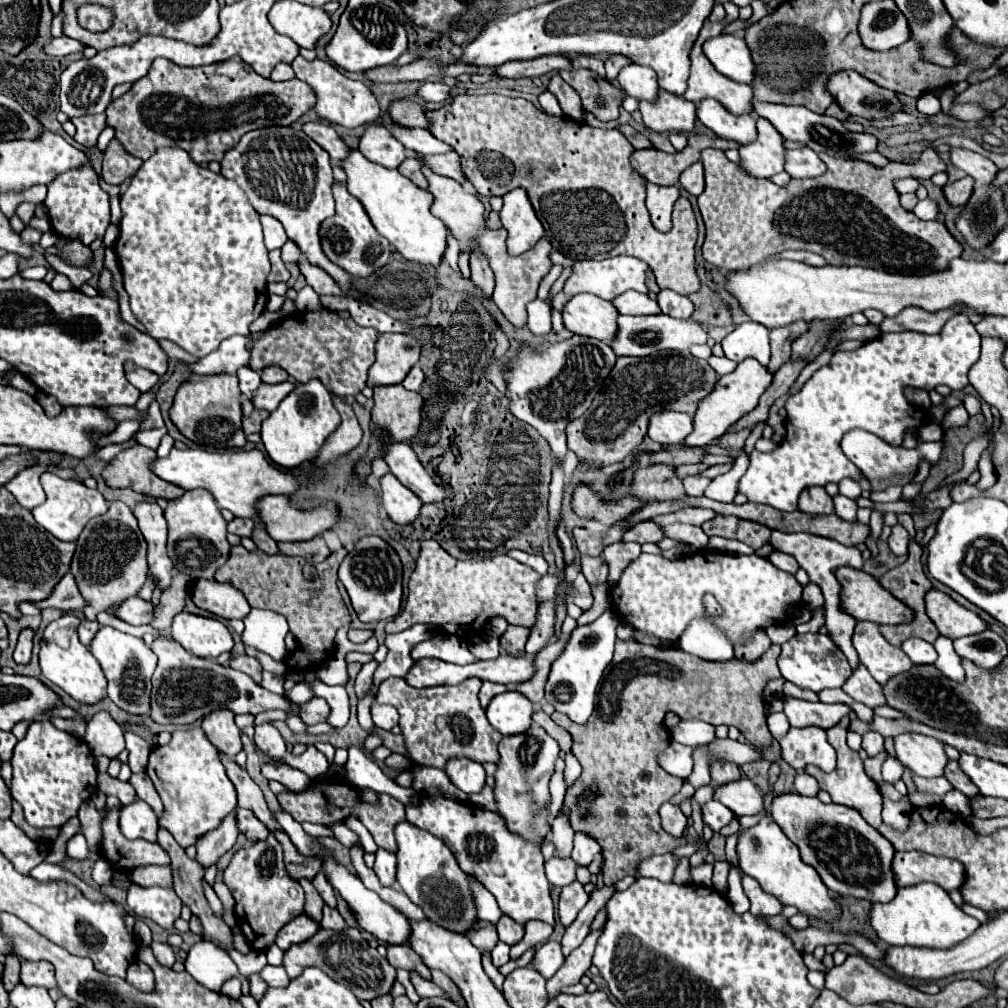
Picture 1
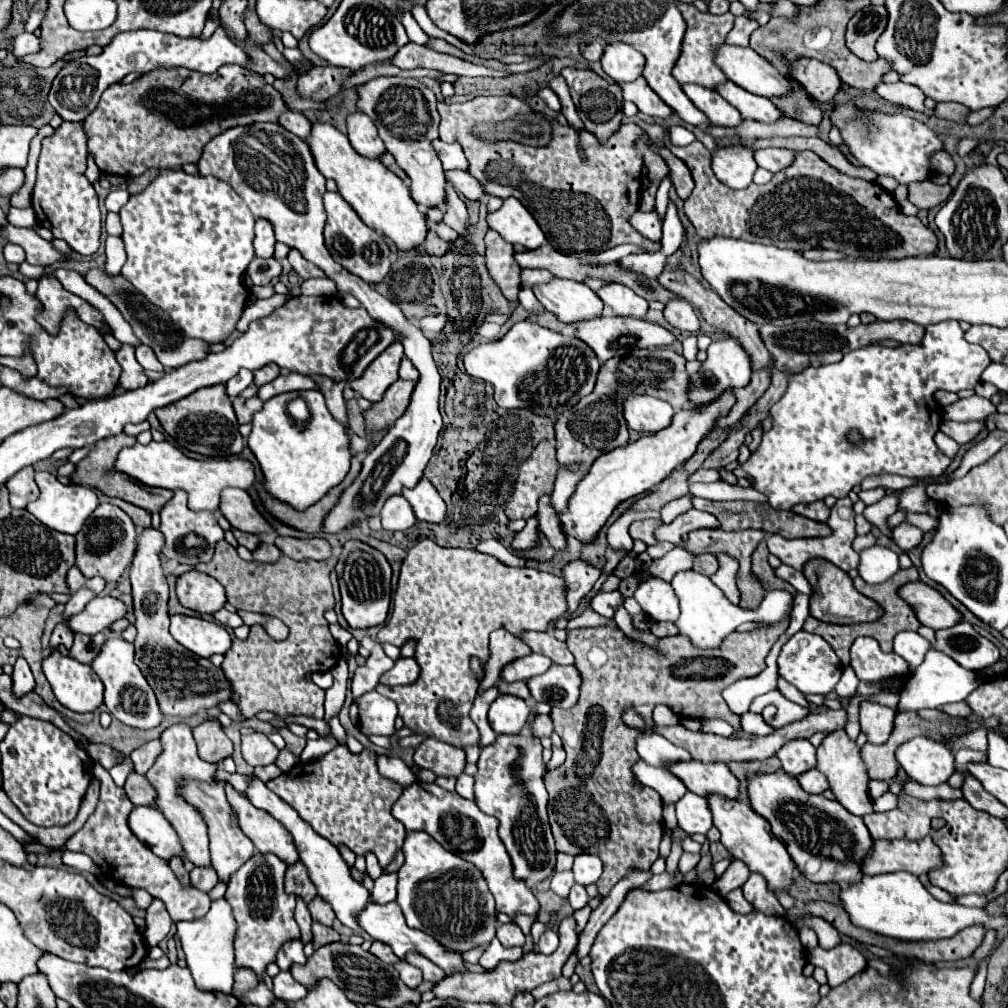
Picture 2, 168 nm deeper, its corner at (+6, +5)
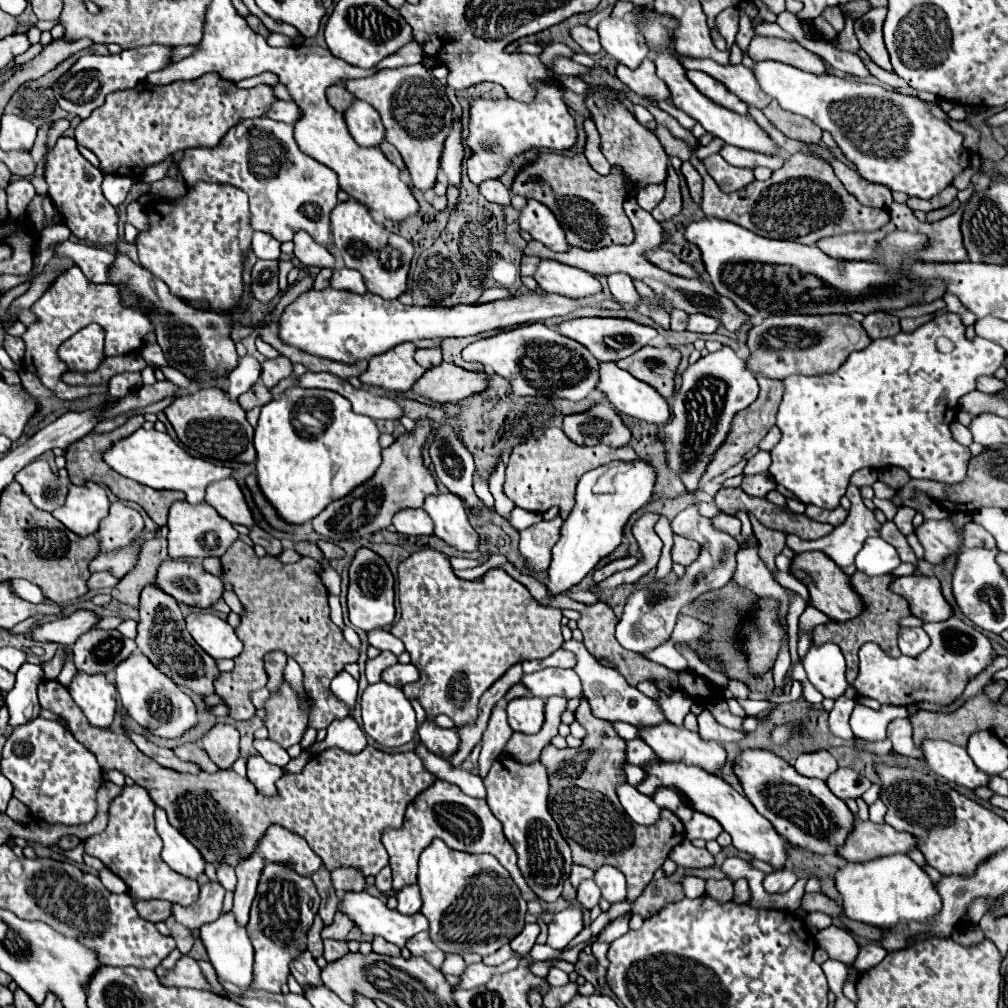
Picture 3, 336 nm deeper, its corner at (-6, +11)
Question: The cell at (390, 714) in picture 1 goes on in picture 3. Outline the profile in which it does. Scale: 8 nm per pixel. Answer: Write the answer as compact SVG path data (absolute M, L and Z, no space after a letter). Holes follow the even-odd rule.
M384 681L380 683L374 683L374 685L368 685L362 693L362 699L360 699L360 705L362 705L362 721L364 721L364 731L374 739L378 741L380 745L384 747L400 747L408 741L412 741L414 733L416 733L416 713L414 713L414 707L412 703L406 699L406 695L402 693L400 687L394 687L394 685L386 685Z

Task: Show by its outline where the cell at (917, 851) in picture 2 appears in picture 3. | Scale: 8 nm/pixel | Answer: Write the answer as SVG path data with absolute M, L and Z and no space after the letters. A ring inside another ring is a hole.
M854 819L854 827L838 849L838 855L844 861L870 861L872 857L908 853L908 849L914 847L916 839L904 831L896 831L890 825Z

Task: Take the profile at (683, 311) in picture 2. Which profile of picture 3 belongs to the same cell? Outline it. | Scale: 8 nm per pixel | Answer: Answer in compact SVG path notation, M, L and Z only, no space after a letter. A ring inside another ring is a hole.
M690 315L690 321L688 321L688 331L694 331L694 333L714 333L718 329L720 321L716 321L714 317L704 317L704 315Z

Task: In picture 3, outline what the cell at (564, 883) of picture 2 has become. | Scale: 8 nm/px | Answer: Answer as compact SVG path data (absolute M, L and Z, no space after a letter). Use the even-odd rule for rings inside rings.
M592 879L580 883L576 899L578 899L578 903L582 903L586 909L594 909L594 907L598 907L600 897L602 897L602 895L600 895L600 889L598 889L598 885L596 885Z

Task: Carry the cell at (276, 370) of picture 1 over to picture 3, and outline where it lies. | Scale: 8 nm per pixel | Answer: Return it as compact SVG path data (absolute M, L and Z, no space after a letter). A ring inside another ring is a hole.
M276 357L276 359L266 359L262 363L262 375L260 375L260 381L272 389L274 385L278 385L278 381L286 379L292 375L292 363L286 359L286 357Z

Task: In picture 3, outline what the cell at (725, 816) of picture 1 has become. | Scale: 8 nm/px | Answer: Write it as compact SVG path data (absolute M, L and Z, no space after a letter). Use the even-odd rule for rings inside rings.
M694 813L692 821L686 823L686 837L692 839L704 839L704 841L712 841L722 833L720 823L712 821L712 817L706 817L702 813Z

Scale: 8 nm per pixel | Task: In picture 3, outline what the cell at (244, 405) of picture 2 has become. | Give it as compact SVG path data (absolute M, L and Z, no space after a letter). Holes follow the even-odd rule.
M258 381L246 395L240 395L238 397L238 405L244 409L244 411L250 411L254 407L262 407L266 405L268 401L272 401L272 393Z

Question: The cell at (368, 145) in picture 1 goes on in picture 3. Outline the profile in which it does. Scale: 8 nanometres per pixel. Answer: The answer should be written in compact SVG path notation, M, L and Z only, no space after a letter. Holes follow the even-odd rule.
M352 101L352 105L344 111L344 123L350 135L362 147L378 147L384 141L384 127L380 117L372 105L366 101Z

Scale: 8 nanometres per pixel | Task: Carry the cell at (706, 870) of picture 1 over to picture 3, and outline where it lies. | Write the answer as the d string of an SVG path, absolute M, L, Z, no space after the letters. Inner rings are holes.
M688 841L676 845L670 851L670 859L678 867L688 867L688 869L706 869L706 867L712 867L714 865L714 857L706 849L696 849Z

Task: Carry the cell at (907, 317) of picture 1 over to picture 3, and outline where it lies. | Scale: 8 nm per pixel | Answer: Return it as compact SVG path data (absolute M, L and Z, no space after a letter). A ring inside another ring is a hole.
M778 315L748 331L746 369L780 381L790 375L824 375L840 369L852 351L868 345L870 337L850 315Z

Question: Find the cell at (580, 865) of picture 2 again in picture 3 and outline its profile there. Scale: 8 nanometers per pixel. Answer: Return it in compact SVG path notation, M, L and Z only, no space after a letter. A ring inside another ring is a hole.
M610 865L600 867L600 869L594 873L594 881L596 881L596 885L600 887L602 897L604 897L610 905L626 901L626 879L624 879L624 875L622 875L618 869L614 869L614 867L610 867Z

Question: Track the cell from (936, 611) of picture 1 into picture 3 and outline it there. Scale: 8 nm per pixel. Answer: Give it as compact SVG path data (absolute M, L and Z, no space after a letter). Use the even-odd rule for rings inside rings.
M896 577L890 583L890 591L902 595L910 605L910 613L922 621L946 621L952 615L952 607L942 597L936 577Z

